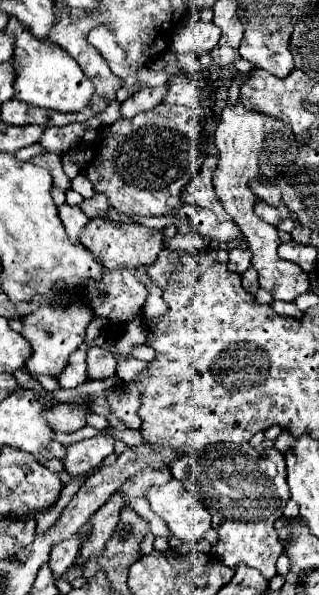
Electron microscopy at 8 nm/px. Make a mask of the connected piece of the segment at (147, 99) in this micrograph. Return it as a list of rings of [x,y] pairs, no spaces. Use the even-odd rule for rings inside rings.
[[[169,81],[167,85],[163,87],[155,87],[155,89],[143,89],[135,95],[131,95],[127,101],[121,103],[121,117],[123,119],[129,119],[137,113],[143,113],[143,111],[149,111],[153,109],[155,105],[159,105],[167,93],[167,87],[169,87]]]

